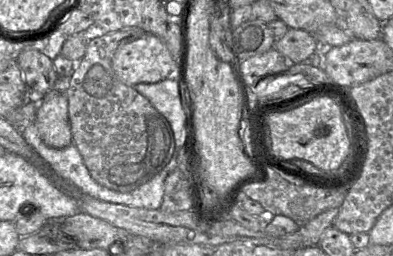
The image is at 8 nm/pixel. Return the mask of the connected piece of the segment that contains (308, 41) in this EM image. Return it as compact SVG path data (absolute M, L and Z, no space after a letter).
M289 28L275 41L274 48L290 63L303 63L312 59L321 49L315 36L302 29Z

